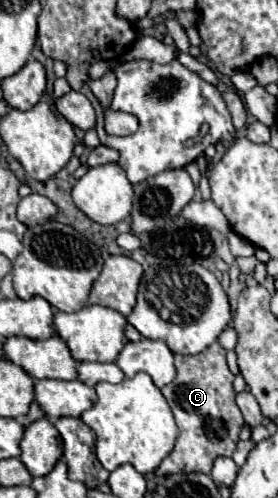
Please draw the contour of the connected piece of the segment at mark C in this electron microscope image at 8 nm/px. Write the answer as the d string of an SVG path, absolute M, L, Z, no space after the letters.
M219 342L211 344L207 350L195 356L175 356L177 378L167 384L161 392L169 402L177 428L179 438L173 452L161 462L157 468L159 476L179 474L179 472L203 472L209 474L213 460L217 456L231 456L237 442L239 432L243 426L243 416L239 406L235 404L235 390L233 390L233 374L227 368L225 350Z

